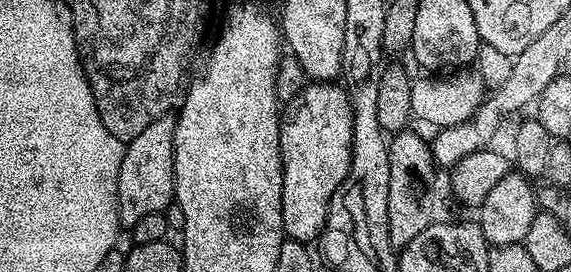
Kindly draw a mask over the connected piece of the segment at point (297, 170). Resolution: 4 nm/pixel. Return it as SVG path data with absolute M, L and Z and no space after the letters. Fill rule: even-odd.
M308 83L292 101L286 102L279 123L279 150L283 164L283 232L292 241L311 243L323 232L327 223L327 208L337 187L351 170L351 144L353 143L353 115L346 88L339 83Z

